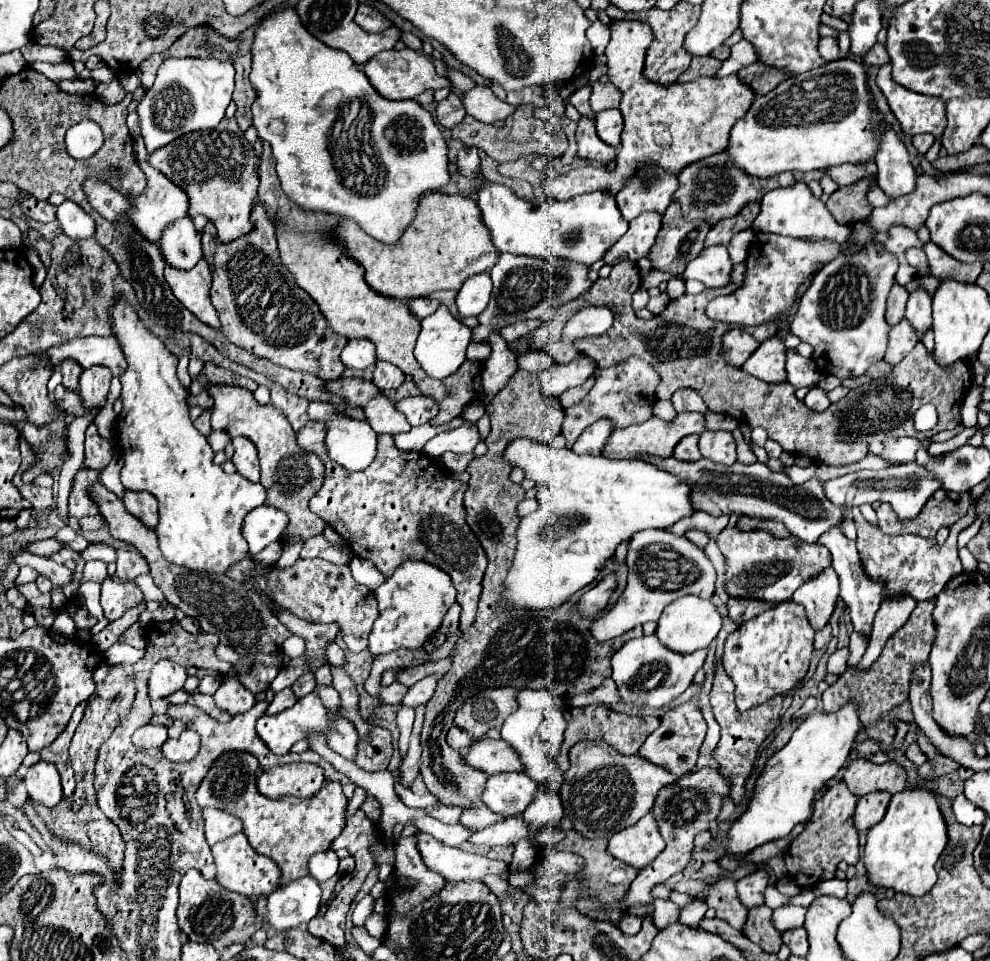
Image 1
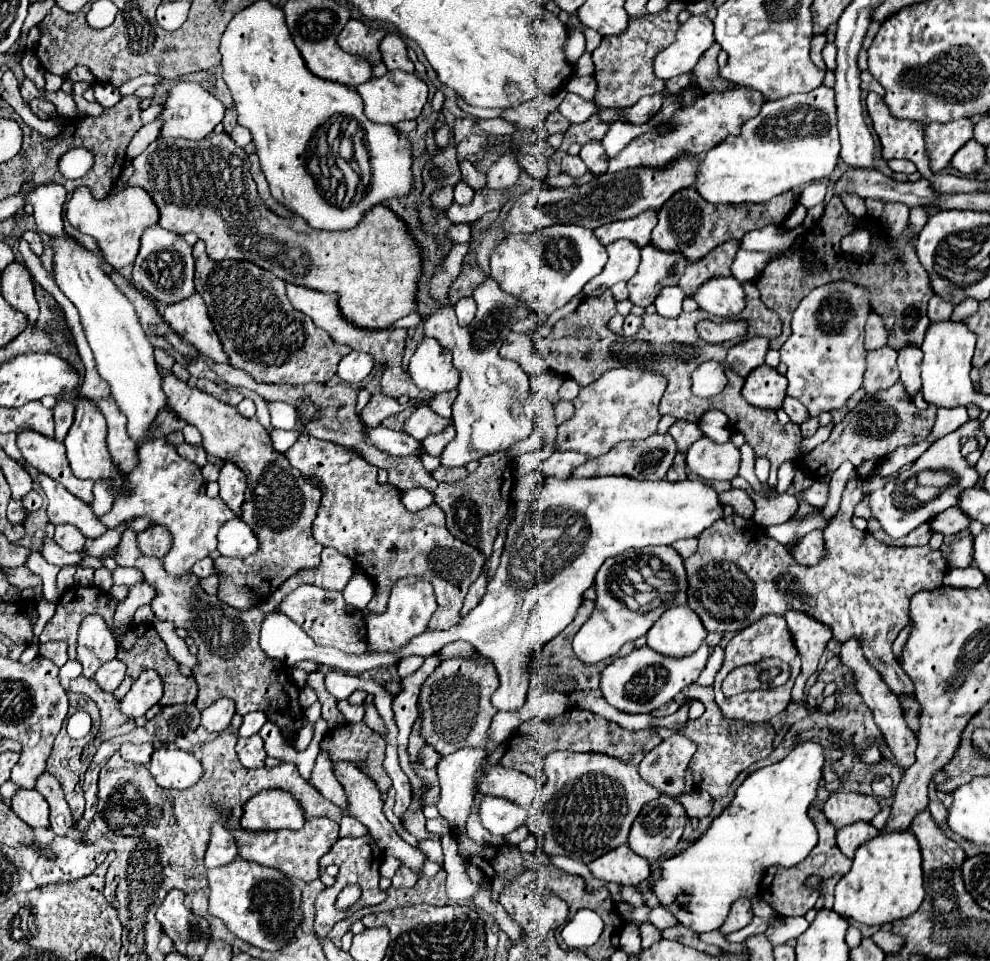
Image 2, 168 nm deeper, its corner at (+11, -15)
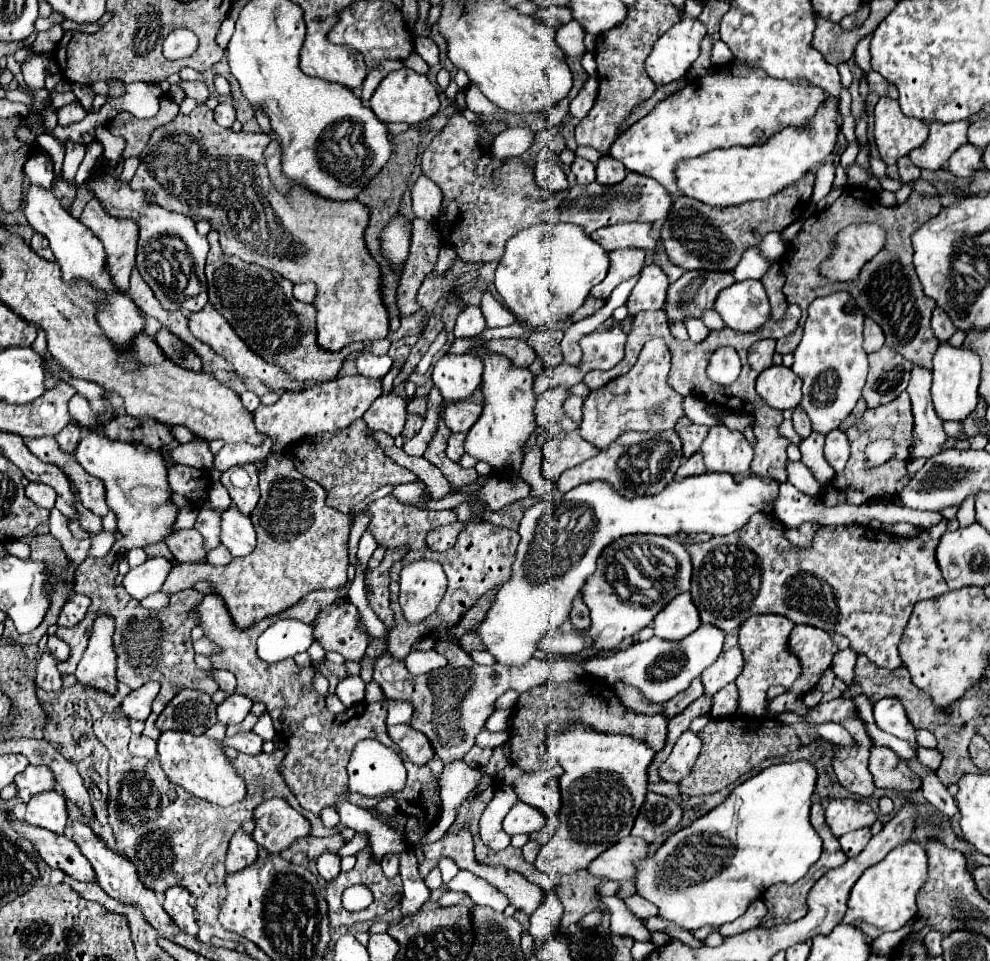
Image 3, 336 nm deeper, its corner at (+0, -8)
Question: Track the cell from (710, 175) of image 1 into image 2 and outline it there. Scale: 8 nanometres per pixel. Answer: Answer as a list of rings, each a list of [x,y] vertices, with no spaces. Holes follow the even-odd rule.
[[[685,188],[677,192],[677,196],[671,196],[667,204],[659,210],[657,226],[651,232],[651,244],[661,252],[679,252],[689,262],[697,262],[705,258],[713,248],[727,240],[741,242],[743,236],[751,230],[759,230],[767,224],[783,224],[783,220],[789,216],[789,212],[797,206],[799,192],[791,190],[785,192],[785,196],[777,196],[769,200],[769,204],[739,204],[739,206],[717,206],[717,204],[705,204],[693,188]]]

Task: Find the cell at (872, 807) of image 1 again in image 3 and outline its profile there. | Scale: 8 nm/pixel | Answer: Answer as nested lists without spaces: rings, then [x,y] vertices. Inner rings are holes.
[[[868,827],[868,829],[858,829],[858,831],[852,831],[852,833],[846,833],[844,837],[840,837],[842,851],[844,851],[848,857],[854,857],[854,855],[858,855],[858,853],[868,845],[870,837],[872,837],[870,827]]]

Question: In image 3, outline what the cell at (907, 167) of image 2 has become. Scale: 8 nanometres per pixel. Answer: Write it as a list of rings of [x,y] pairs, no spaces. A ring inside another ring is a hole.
[[[908,155],[900,157],[900,161],[898,161],[896,165],[898,165],[898,173],[900,173],[902,183],[908,183],[908,181],[912,181],[912,179],[918,179],[918,177],[920,177],[920,169],[918,169],[916,165],[912,165],[912,161],[910,161],[910,157],[908,157]]]

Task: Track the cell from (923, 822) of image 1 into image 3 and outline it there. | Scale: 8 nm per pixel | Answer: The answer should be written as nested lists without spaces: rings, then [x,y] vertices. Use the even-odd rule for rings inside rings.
[[[906,841],[902,845],[898,845],[896,849],[892,849],[880,863],[868,867],[862,877],[854,883],[852,891],[850,891],[850,897],[848,897],[848,911],[844,915],[844,923],[848,925],[856,925],[860,927],[866,935],[868,935],[868,941],[872,941],[874,937],[878,937],[880,933],[886,933],[886,931],[896,931],[900,929],[906,921],[914,919],[916,917],[916,895],[918,891],[922,889],[922,885],[926,883],[928,879],[928,859],[926,859],[926,851],[920,843],[916,841]]]

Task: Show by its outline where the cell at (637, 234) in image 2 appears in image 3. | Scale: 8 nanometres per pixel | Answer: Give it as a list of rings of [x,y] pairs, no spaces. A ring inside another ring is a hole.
[[[632,221],[632,223],[620,223],[620,225],[596,229],[596,233],[590,233],[590,237],[608,251],[624,249],[624,247],[640,247],[646,251],[654,251],[658,241],[652,239],[650,231],[652,231],[652,225]]]

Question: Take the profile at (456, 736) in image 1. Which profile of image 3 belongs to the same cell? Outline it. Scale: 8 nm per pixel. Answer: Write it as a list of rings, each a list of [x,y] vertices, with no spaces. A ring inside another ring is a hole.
[[[408,723],[390,725],[388,735],[392,737],[392,741],[396,745],[400,745],[400,749],[404,751],[408,761],[412,761],[416,765],[426,765],[434,757],[428,737],[424,737],[420,731],[412,729]]]

